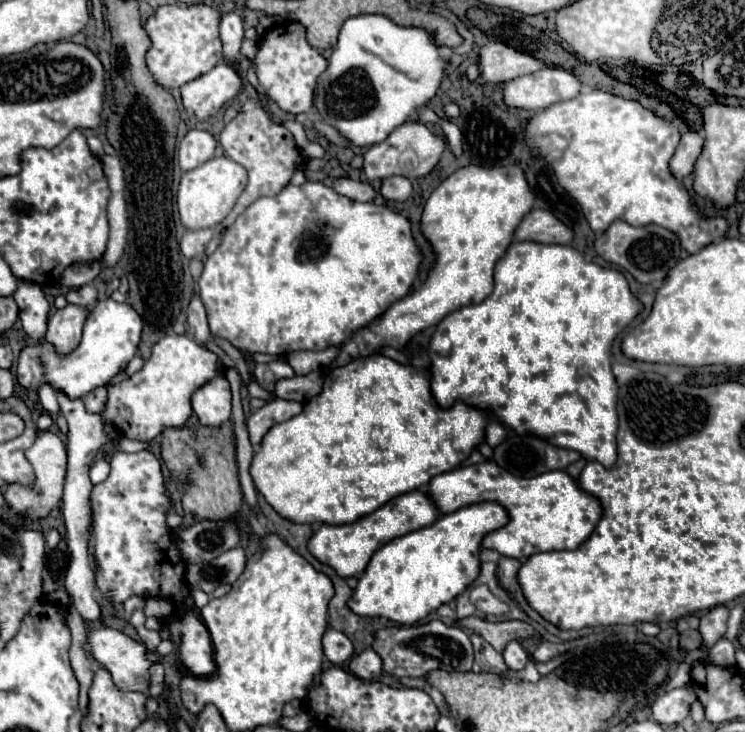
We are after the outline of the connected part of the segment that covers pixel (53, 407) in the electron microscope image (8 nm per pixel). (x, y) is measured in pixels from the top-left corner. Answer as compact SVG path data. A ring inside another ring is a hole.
M45 385L45 387L39 389L39 399L41 399L41 405L45 407L45 411L47 411L49 415L55 417L55 415L59 413L59 403L57 403L55 391L53 391L49 385Z

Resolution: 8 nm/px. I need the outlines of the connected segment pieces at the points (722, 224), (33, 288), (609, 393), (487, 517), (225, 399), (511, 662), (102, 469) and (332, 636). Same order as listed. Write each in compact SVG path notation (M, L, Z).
M583 89L575 99L559 101L543 111L537 111L527 121L525 141L531 147L531 153L553 169L559 185L579 203L589 227L595 233L605 231L615 219L629 225L659 225L675 233L687 253L699 251L711 241L723 239L727 233L727 221L723 217L699 217L689 193L669 171L669 159L679 143L677 127L641 107L637 101L615 97L599 89Z
M19 281L15 301L19 305L19 319L23 323L25 333L29 335L29 341L39 343L45 337L47 313L49 313L49 303L41 287L35 283Z
M513 241L505 255L497 261L495 265L495 289L493 293L477 303L477 305L467 305L461 307L459 311L447 315L435 329L431 343L429 343L429 357L431 357L431 393L435 401L443 407L449 409L453 407L455 401L463 401L469 407L477 407L487 411L491 417L499 419L501 425L517 431L519 435L533 433L541 435L543 439L549 439L555 447L565 447L579 451L587 461L597 461L603 467L613 467L617 459L617 443L615 443L615 433L617 433L617 381L611 373L611 343L613 339L637 317L641 311L641 303L631 295L627 279L615 271L615 269L605 269L595 263L587 263L583 255L569 247L569 245L543 245L543 243L533 243L533 241Z
M475 503L441 515L433 525L411 531L383 545L371 557L347 607L361 617L385 617L401 625L425 619L443 603L453 601L479 575L481 539L501 529L509 517L499 503Z
M223 375L213 377L191 395L191 407L203 425L215 427L231 417L231 391Z
M511 641L511 643L505 647L503 659L505 659L507 667L513 669L513 671L521 671L521 669L527 665L527 661L529 661L527 653L523 651L523 647L521 647L517 641Z
M99 459L93 463L91 471L89 471L89 479L91 483L101 483L105 477L109 475L109 463L105 459Z
M327 629L323 635L323 653L331 663L341 665L353 657L353 643L349 643L349 637L341 635L341 631Z

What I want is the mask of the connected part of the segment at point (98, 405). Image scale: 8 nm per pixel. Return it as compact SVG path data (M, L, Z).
M97 387L93 389L91 393L87 393L83 397L83 403L85 403L85 409L87 413L101 413L103 407L105 407L105 387Z

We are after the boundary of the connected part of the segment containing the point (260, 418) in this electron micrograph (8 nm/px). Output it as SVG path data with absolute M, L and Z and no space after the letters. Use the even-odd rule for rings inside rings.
M273 399L271 403L263 405L259 411L251 413L247 419L247 429L249 429L249 439L251 443L261 443L263 435L275 425L283 423L295 415L301 413L301 403L295 401L285 401L285 399Z

